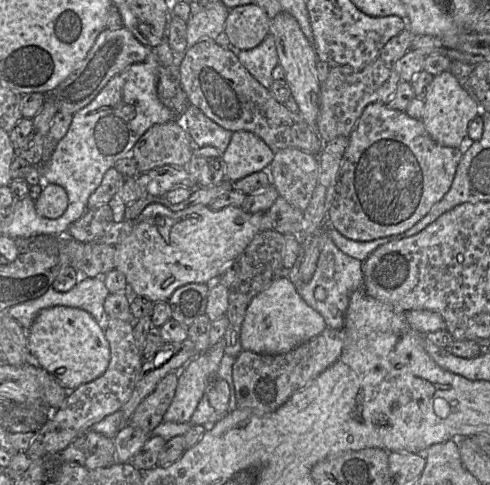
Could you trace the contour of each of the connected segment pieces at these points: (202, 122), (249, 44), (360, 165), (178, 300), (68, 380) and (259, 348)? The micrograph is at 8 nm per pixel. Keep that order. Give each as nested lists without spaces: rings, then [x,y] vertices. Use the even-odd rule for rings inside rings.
[[[189,105],[177,119],[190,134],[194,147],[212,146],[221,154],[227,149],[233,132],[212,121],[196,106]]]
[[[257,5],[230,9],[224,27],[224,41],[236,51],[251,50],[270,33],[271,19]]]
[[[372,103],[367,105],[349,136],[348,146],[337,176],[333,202],[327,215],[327,224],[329,228],[334,228],[343,236],[355,241],[372,241],[407,231],[427,215],[433,206],[448,192],[461,157],[462,153],[459,148],[437,144],[427,132],[420,119],[411,118],[404,111],[391,109],[383,103]]]
[[[190,283],[179,287],[167,301],[171,307],[171,319],[188,327],[206,313],[209,284]]]
[[[66,306],[45,308],[28,329],[28,348],[34,361],[56,377],[67,390],[101,376],[110,362],[110,346],[104,329],[87,311]]]
[[[281,277],[248,305],[241,327],[241,345],[243,350],[259,354],[284,354],[319,335],[326,327],[324,318],[304,301],[294,284]]]

